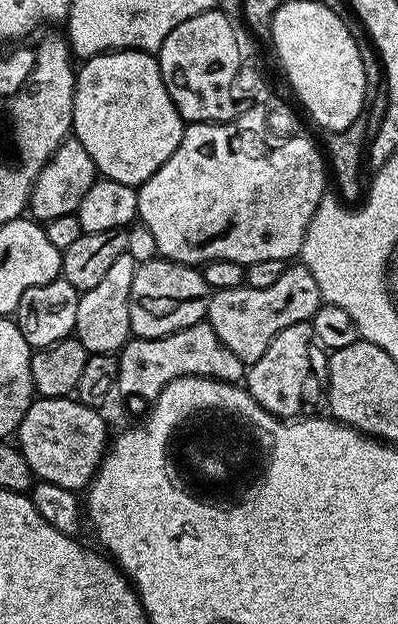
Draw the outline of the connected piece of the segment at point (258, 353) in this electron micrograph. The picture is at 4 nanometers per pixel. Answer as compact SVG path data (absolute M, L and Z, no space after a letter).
M303 264L293 265L286 268L283 276L279 276L279 280L268 288L251 288L242 284L210 293L207 320L211 328L215 328L215 336L219 336L219 340L223 340L223 344L227 344L241 362L250 364L259 360L285 328L312 320L323 305L315 276L311 276Z

